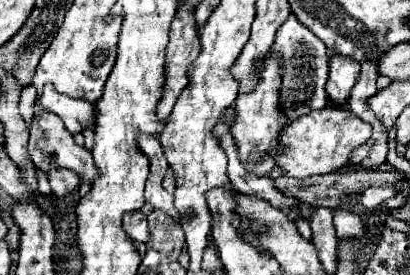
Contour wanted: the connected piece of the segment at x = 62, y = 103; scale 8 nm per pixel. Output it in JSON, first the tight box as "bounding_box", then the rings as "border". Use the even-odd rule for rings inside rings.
{"bounding_box":[39,85,95,135],"border":[[[45,85],[41,97],[39,97],[39,105],[47,111],[57,113],[65,127],[75,135],[79,131],[83,131],[87,125],[91,125],[95,121],[93,117],[93,109],[89,101],[83,99],[73,99],[69,95],[57,93],[53,85]]]}

